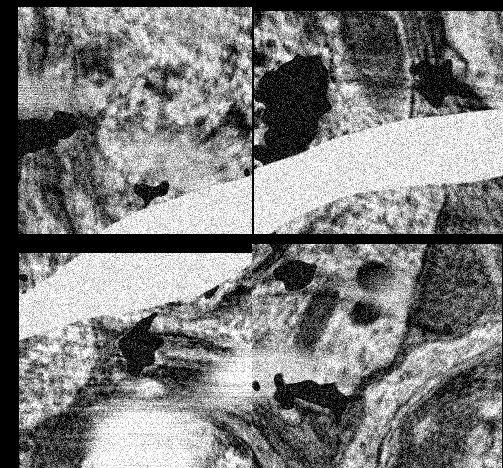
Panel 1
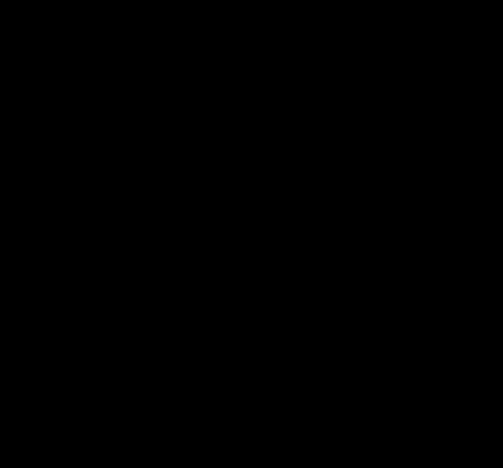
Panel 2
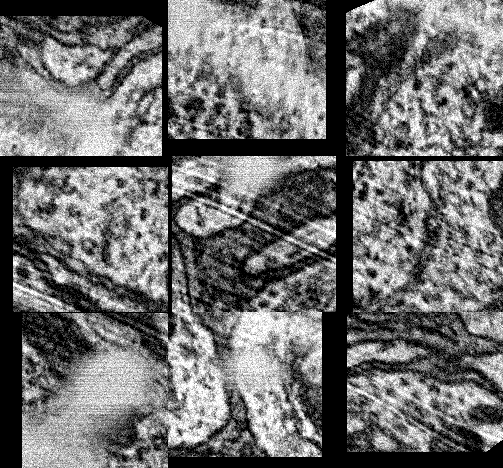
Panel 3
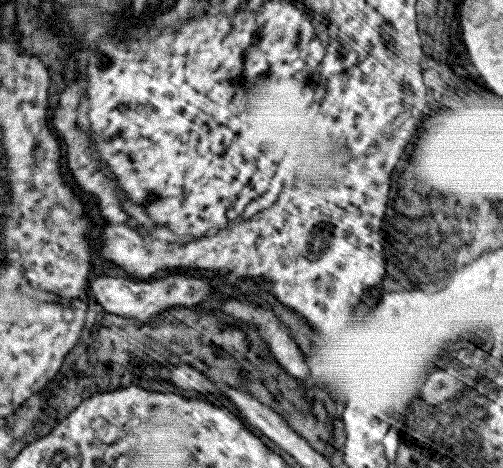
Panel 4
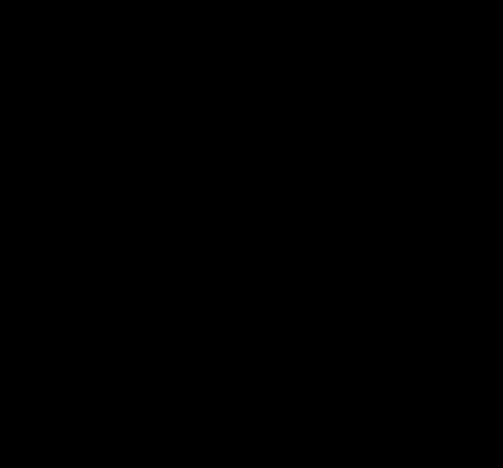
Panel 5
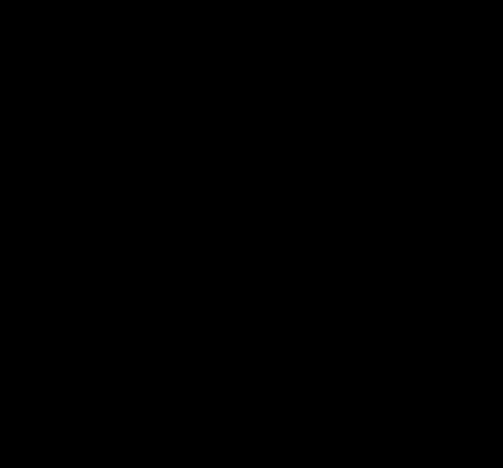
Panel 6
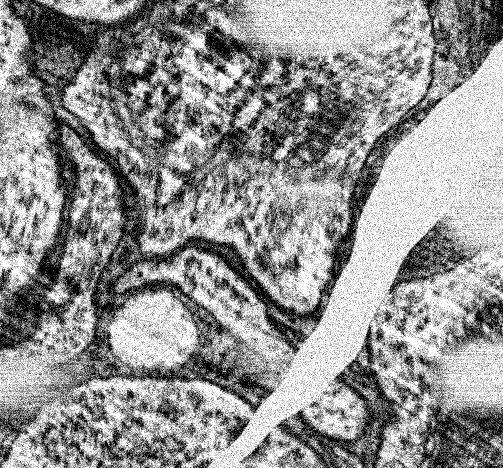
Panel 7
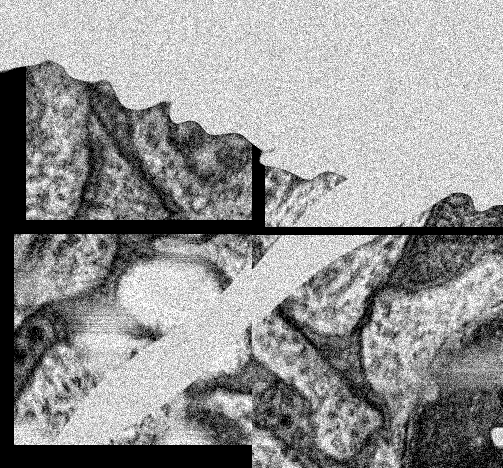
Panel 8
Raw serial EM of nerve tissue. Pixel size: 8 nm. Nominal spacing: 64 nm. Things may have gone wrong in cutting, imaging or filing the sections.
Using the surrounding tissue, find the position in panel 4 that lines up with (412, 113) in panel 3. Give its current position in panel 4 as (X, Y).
(190, 40)

